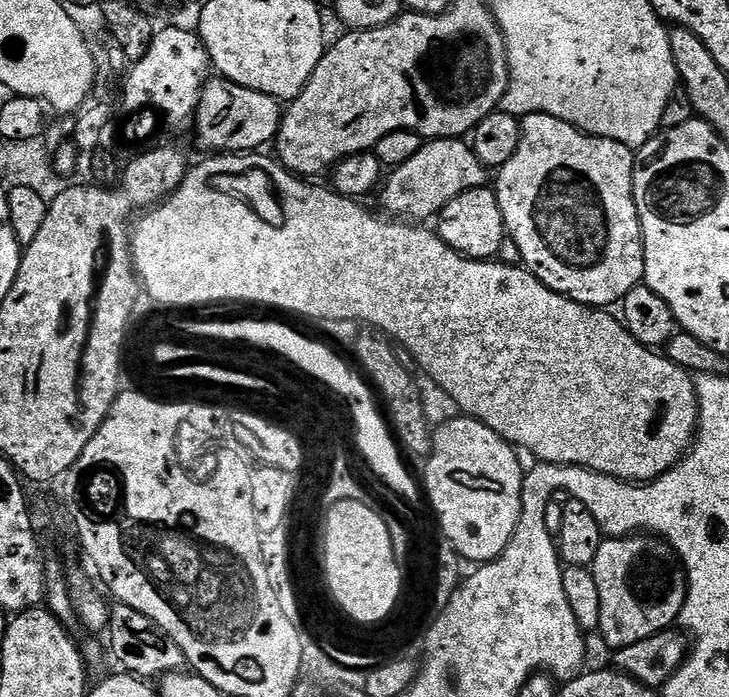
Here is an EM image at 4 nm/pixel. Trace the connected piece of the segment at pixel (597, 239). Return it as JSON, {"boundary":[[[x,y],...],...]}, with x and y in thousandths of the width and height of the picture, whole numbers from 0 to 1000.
{"boundary":[[[726,161],[723,166],[713,172],[713,202],[705,215],[705,221],[691,234],[691,240],[684,242],[686,253],[678,258],[678,274],[683,284],[683,296],[689,301],[689,313],[695,337],[708,349],[708,356],[713,360],[717,383],[738,397],[746,409],[776,428],[782,428],[794,436],[808,436],[811,442],[833,443],[834,436],[849,438],[864,416],[870,416],[874,407],[883,400],[883,349],[878,334],[878,320],[875,319],[875,301],[867,283],[867,242],[870,240],[868,214],[860,212],[856,207],[849,207],[841,201],[833,201],[824,195],[808,195],[807,191],[789,184],[786,178],[771,175],[748,161]]]}

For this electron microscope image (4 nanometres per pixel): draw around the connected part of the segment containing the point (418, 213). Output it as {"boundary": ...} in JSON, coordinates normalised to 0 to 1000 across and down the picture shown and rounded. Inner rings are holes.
{"boundary":[[[593,198],[557,232],[536,242],[538,254],[525,265],[527,293],[536,308],[565,319],[587,319],[604,306],[628,278],[642,270],[661,270],[671,263],[672,247],[631,198]],[[671,253],[671,258],[669,258]],[[593,310],[593,311],[591,311]]]}

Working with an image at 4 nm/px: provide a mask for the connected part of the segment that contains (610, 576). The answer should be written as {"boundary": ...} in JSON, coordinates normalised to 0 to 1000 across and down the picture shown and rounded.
{"boundary":[[[893,768],[824,773],[809,812],[823,854],[820,912],[838,927],[855,927],[915,902],[916,884],[911,877],[916,872],[916,854],[927,844],[927,815],[930,821],[929,805],[919,796],[918,788]]]}

